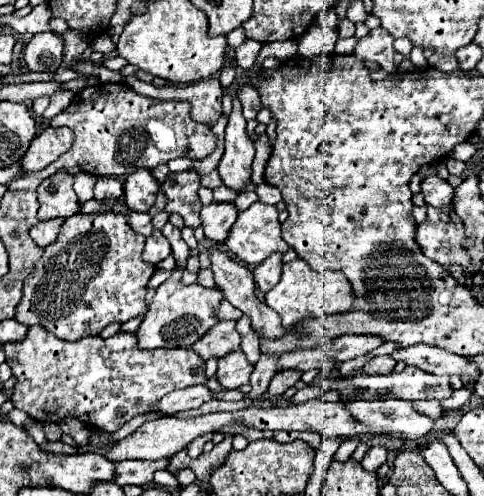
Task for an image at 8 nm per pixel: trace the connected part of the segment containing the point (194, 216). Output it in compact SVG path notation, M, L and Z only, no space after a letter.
M194 170L188 172L178 172L170 174L162 186L164 194L168 196L168 206L166 212L178 212L184 218L184 224L190 228L198 228L200 222L200 198L198 198L198 188L200 188L200 174Z

